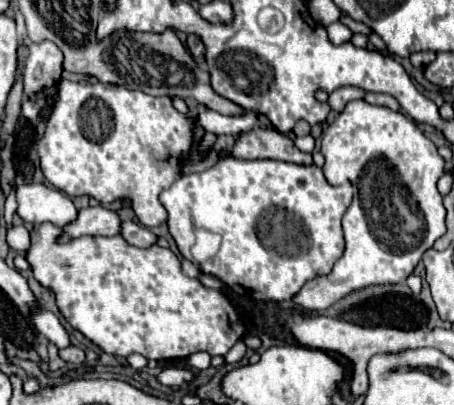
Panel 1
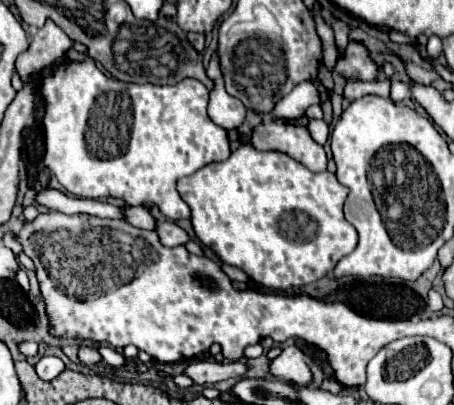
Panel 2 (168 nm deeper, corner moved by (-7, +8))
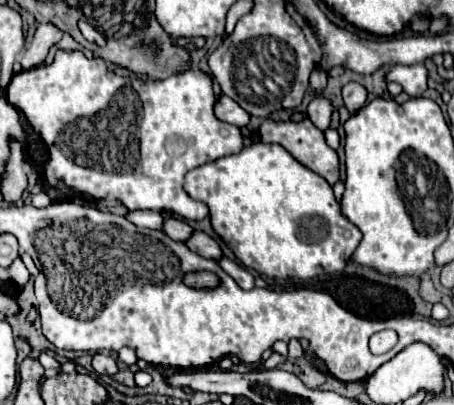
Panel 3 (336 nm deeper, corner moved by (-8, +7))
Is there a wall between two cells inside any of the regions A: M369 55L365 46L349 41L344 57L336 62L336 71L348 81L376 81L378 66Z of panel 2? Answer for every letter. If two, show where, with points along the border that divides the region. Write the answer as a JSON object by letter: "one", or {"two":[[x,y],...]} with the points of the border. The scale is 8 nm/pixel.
{"A":"one"}

